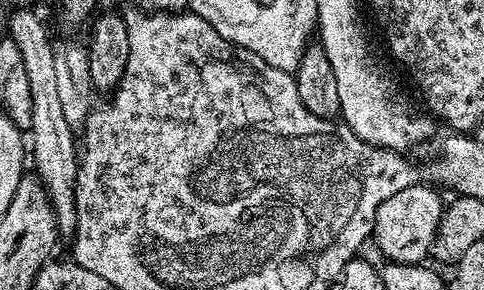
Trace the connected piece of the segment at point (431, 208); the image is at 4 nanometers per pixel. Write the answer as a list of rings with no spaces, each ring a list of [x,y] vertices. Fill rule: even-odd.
[[[423,182],[416,183],[413,187],[402,189],[402,193],[394,193],[390,201],[382,201],[382,205],[378,205],[371,238],[374,243],[376,239],[376,247],[385,255],[385,260],[423,264],[431,256],[432,242],[436,239],[446,203],[440,200],[441,192],[435,186],[424,186]]]

